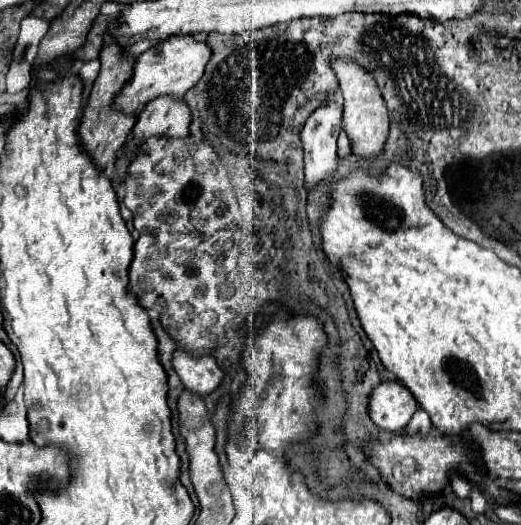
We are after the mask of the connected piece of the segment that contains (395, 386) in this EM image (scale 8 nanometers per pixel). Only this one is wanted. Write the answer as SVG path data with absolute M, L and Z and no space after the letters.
M400 381L380 383L370 397L372 421L390 433L398 433L400 429L404 429L414 409L416 399Z

